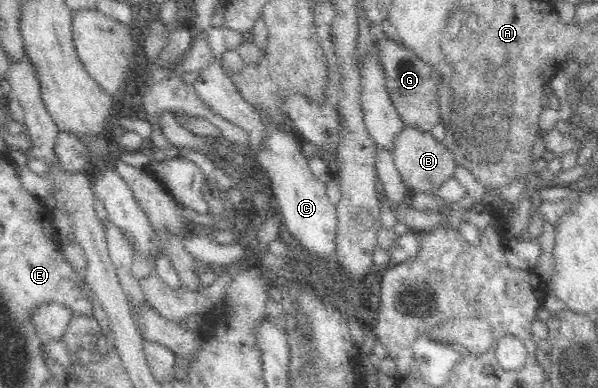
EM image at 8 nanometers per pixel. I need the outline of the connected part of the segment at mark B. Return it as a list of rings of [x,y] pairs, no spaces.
[[[404,125],[393,139],[392,153],[402,183],[410,192],[419,191],[428,194],[436,185],[453,177],[453,168],[456,166],[454,157],[445,141],[438,141],[432,131],[426,131],[415,125]]]

